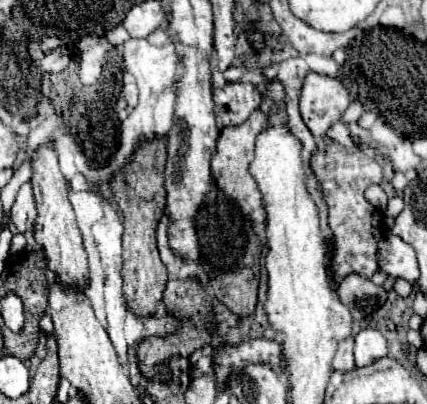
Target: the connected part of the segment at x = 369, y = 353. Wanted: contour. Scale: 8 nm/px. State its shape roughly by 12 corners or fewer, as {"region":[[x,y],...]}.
{"region":[[365,328],[355,336],[355,364],[369,366],[387,356],[381,332]]}

